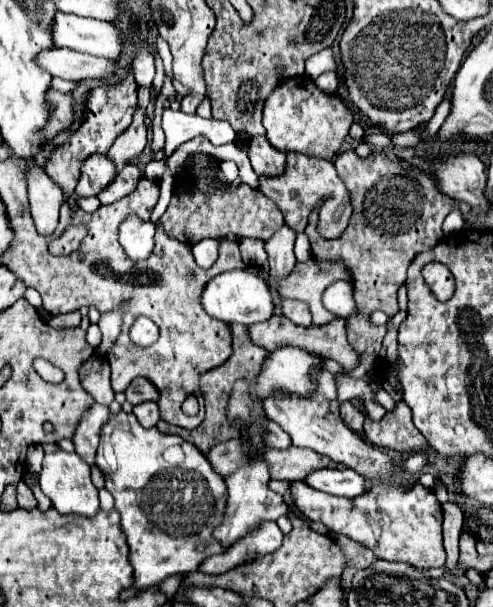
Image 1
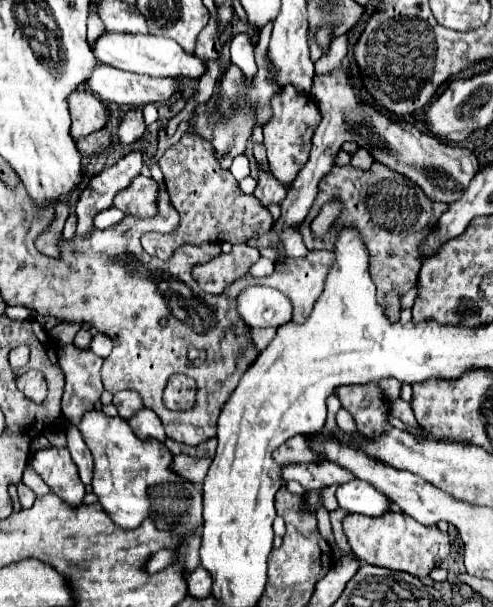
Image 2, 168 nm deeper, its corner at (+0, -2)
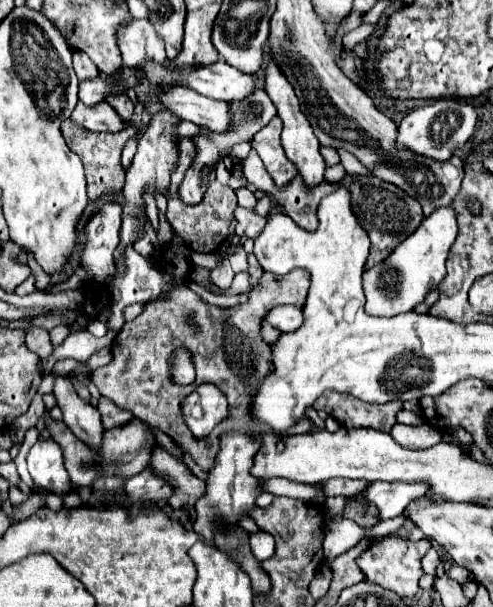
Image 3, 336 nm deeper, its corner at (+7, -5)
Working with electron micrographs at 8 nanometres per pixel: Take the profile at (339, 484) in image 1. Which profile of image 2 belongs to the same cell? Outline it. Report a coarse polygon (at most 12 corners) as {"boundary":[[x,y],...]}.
{"boundary":[[365,480],[339,486],[337,500],[347,512],[373,518],[391,508],[391,500]]}

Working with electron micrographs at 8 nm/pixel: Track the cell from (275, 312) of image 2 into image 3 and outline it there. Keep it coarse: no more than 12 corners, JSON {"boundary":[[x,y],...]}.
{"boundary":[[276,305],[262,321],[280,331],[302,325],[302,309]]}

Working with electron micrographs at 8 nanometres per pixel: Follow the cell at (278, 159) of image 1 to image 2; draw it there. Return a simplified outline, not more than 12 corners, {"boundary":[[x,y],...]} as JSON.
{"boundary":[[259,170],[253,196],[269,208],[285,198],[283,188],[271,172]]}

